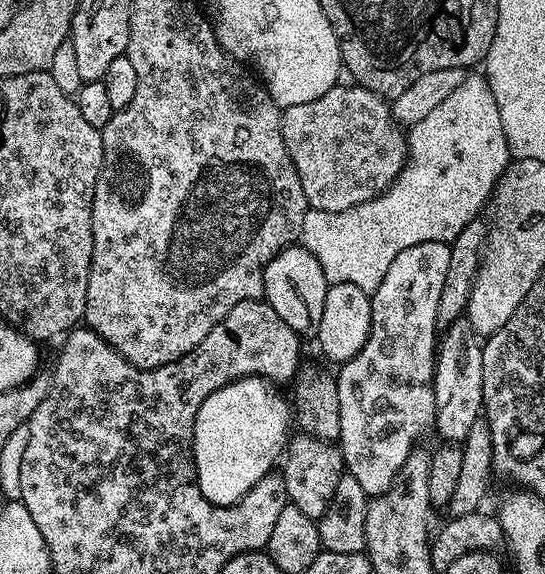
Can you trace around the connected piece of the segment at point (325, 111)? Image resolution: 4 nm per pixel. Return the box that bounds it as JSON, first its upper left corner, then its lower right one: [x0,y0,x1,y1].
[280,83,408,211]

